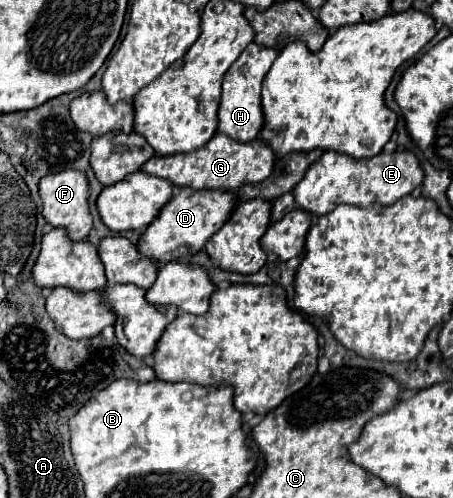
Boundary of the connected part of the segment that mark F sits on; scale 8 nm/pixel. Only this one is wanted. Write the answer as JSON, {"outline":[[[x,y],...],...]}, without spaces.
{"outline":[[[69,169],[69,171],[45,175],[39,183],[39,195],[43,201],[43,217],[47,219],[47,223],[51,223],[53,227],[67,229],[73,241],[81,241],[89,235],[93,227],[93,217],[89,211],[89,181],[83,171]]]}

